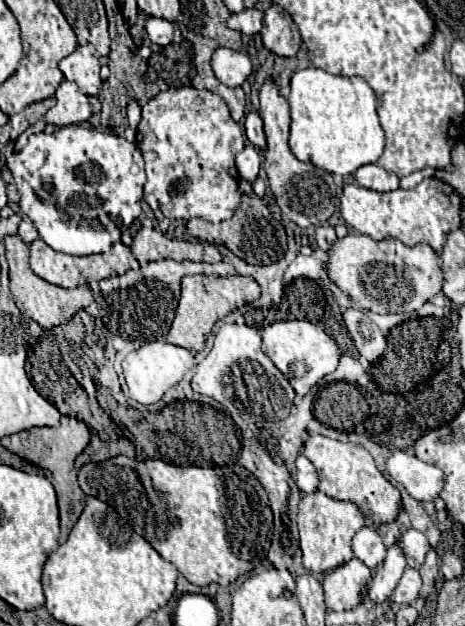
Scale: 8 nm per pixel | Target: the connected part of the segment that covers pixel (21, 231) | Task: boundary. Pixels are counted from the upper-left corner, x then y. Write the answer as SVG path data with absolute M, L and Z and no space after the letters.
M22 218L20 226L18 226L18 236L20 236L26 244L30 244L30 242L34 242L34 240L38 238L38 232L36 232L36 228L32 226L32 222L30 222L28 218Z

